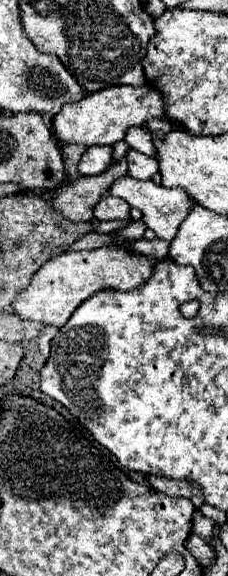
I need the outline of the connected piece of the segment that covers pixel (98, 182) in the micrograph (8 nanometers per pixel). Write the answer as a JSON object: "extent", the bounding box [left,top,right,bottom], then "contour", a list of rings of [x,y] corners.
{"extent":[52,159,128,221],"contour":[[[126,159],[116,161],[114,165],[110,165],[104,175],[98,177],[80,177],[78,181],[70,183],[68,187],[62,187],[54,199],[52,205],[66,215],[66,219],[74,219],[74,221],[86,221],[92,219],[94,215],[94,205],[102,199],[102,195],[108,191],[108,187],[124,177],[128,173],[128,165]]]}

